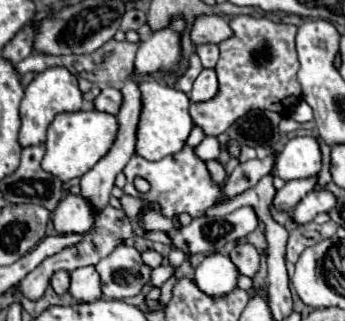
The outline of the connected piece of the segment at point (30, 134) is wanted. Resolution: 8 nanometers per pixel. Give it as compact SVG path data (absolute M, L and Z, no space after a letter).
M50 67L38 73L30 85L24 89L24 99L20 105L20 145L30 147L30 145L40 145L46 141L46 129L52 123L56 113L62 111L80 111L84 105L82 93L78 89L78 77L72 75L66 67Z

